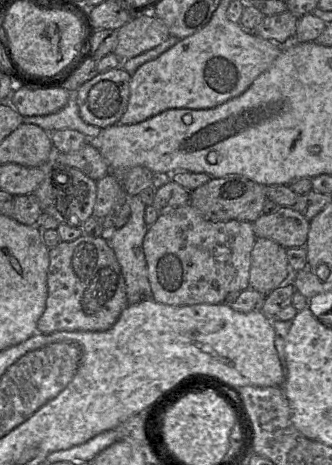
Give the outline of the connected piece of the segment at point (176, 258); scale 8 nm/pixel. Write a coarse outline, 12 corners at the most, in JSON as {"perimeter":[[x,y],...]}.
{"perimeter":[[190,203],[143,248],[153,300],[219,304],[249,288],[252,223]]}

